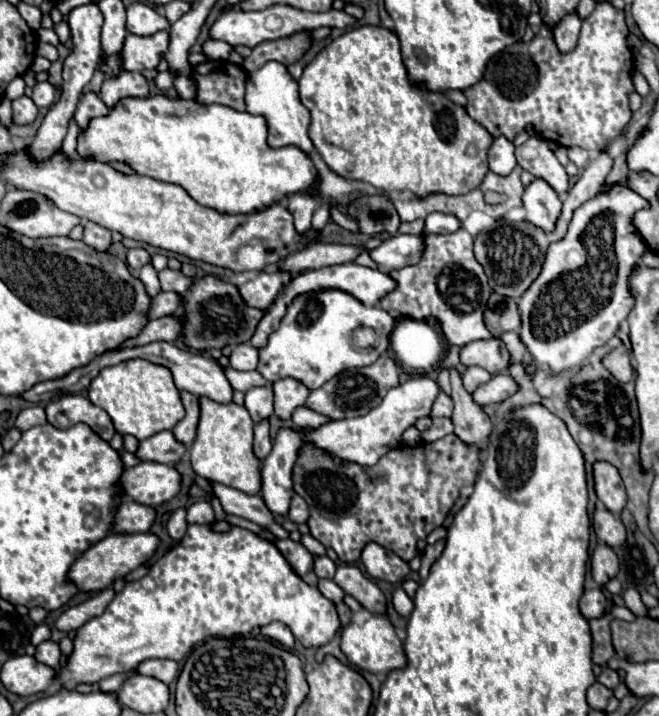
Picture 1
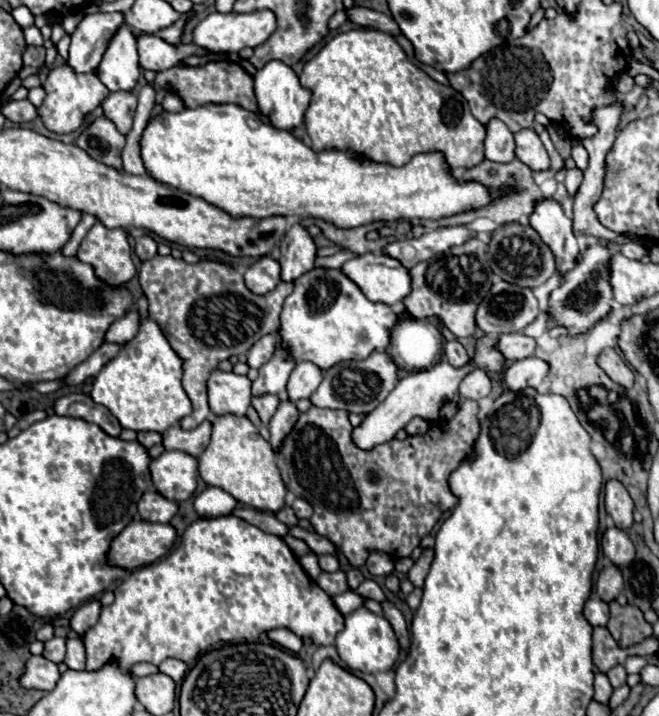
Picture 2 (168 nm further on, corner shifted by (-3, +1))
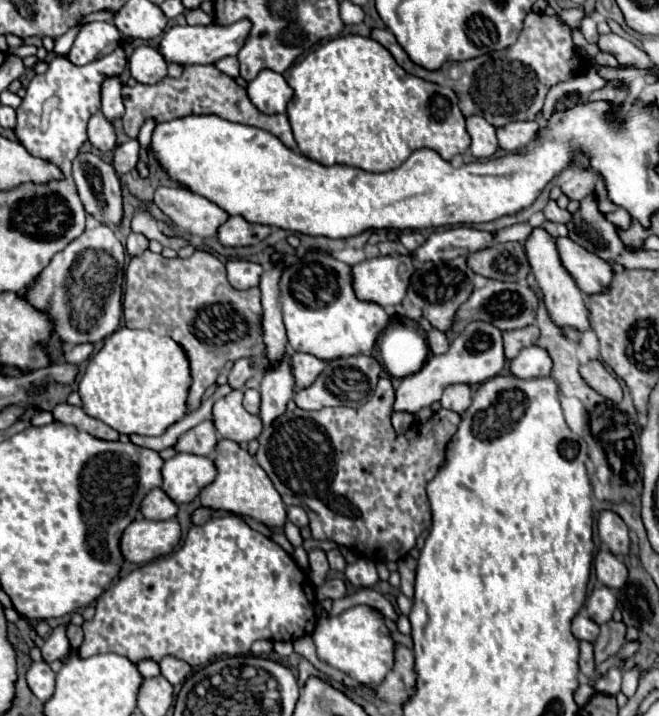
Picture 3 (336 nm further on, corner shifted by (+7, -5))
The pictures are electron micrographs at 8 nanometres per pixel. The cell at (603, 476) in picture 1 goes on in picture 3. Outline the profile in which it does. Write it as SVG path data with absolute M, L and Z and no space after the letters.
M602 511L598 519L598 537L614 555L628 555L630 551L630 535L624 521L612 513Z

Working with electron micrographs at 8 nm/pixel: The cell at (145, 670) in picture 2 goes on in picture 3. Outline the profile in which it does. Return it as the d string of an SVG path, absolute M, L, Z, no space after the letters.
M142 659L138 663L138 669L140 669L142 677L156 677L156 675L160 675L160 665L156 661L152 661L152 659Z

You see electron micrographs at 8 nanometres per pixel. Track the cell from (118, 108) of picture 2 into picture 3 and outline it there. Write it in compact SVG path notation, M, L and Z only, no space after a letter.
M96 113L94 117L90 117L88 121L88 141L92 145L94 151L106 155L116 147L116 133L114 133L114 125L110 125L102 113Z

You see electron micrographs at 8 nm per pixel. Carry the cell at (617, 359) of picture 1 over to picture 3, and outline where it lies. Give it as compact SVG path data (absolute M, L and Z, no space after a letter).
M588 361L586 365L580 367L580 375L582 379L596 391L600 393L602 397L614 401L614 403L620 403L622 401L622 387L620 383L616 381L616 377L604 367L604 363L600 361Z

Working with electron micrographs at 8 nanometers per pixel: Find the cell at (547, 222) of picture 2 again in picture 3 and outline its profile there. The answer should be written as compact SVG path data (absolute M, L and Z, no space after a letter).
M534 229L532 235L526 239L526 253L528 261L532 267L532 273L544 293L544 305L548 309L548 315L552 323L562 331L562 333L584 333L590 329L590 319L588 319L588 309L582 299L582 291L566 277L566 269L558 265L558 251L554 249L554 241L550 241L550 233L544 229Z

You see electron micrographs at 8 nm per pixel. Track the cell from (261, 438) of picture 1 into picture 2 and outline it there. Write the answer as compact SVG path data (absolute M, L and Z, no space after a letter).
M264 395L264 397L260 397L260 399L252 397L252 405L254 405L254 409L258 411L262 425L268 425L270 419L274 417L274 413L278 411L280 397L278 397L278 395Z

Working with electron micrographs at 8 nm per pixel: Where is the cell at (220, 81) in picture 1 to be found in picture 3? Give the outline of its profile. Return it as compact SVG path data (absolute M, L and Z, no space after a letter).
M188 65L188 67L184 67L182 77L178 77L178 79L164 77L156 85L140 85L140 83L134 85L134 87L122 85L122 99L124 99L124 107L126 107L126 113L122 117L124 133L132 139L138 137L140 127L146 119L154 119L156 125L158 125L162 121L180 119L180 117L186 117L186 115L218 115L226 121L266 129L274 137L278 137L288 149L298 151L296 141L292 137L288 117L284 113L264 115L262 111L258 111L252 105L252 101L248 99L246 89L240 87L232 77L222 73L216 65Z

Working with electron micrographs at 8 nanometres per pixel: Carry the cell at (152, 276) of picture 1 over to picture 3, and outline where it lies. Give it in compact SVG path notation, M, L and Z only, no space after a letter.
M116 329L106 337L102 349L88 359L78 393L84 411L118 433L162 435L186 415L190 385L190 361L180 343L150 329Z

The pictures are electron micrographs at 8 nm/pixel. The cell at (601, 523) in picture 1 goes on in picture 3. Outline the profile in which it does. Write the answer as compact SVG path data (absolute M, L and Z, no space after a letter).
M600 551L594 559L594 567L596 567L598 581L608 589L620 589L628 579L626 565L610 551Z

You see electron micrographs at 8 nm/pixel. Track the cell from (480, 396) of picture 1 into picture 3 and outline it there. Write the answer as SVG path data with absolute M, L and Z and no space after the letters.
M530 345L512 361L510 373L516 377L548 377L552 371L552 359L546 349Z

